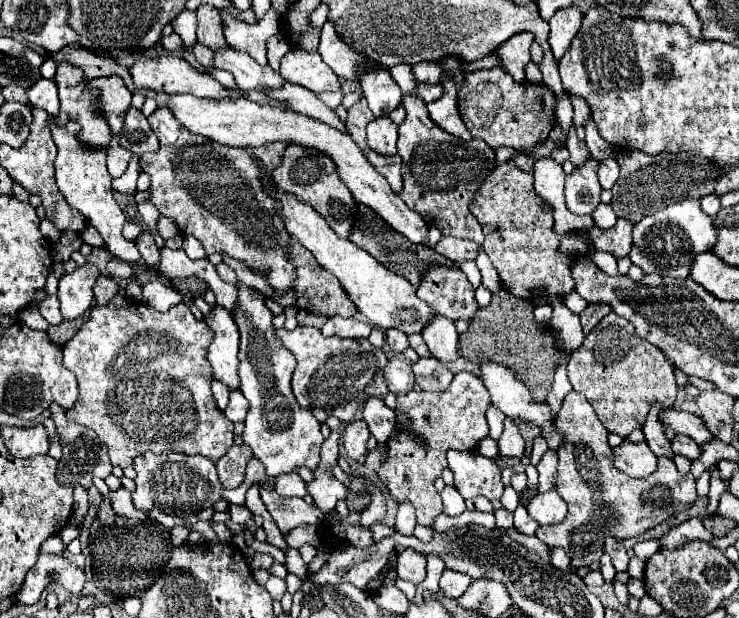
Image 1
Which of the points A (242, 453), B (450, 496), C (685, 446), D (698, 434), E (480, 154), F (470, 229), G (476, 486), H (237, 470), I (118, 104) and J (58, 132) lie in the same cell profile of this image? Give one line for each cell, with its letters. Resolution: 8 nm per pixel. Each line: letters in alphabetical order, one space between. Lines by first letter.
A H
B
C
D
E F
G
I
J

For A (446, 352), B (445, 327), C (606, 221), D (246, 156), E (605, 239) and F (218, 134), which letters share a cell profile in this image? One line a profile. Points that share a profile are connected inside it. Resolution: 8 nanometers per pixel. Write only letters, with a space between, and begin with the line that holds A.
A B
C
D
E
F

